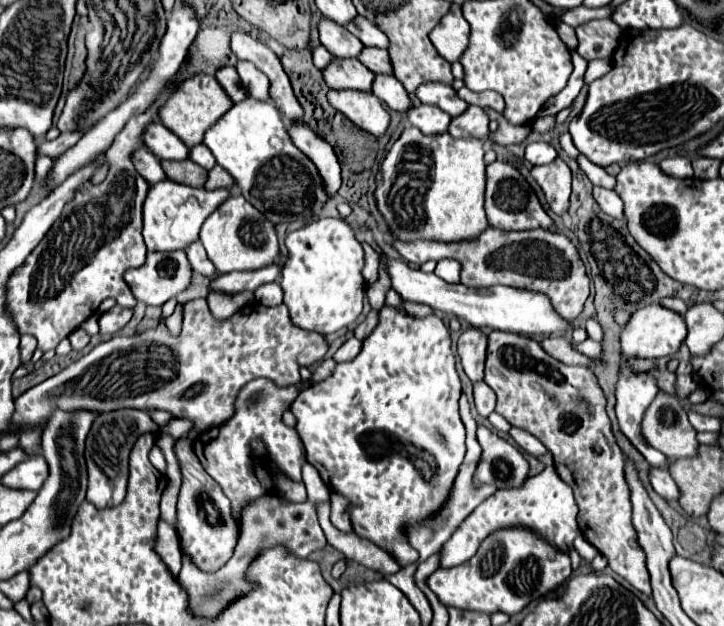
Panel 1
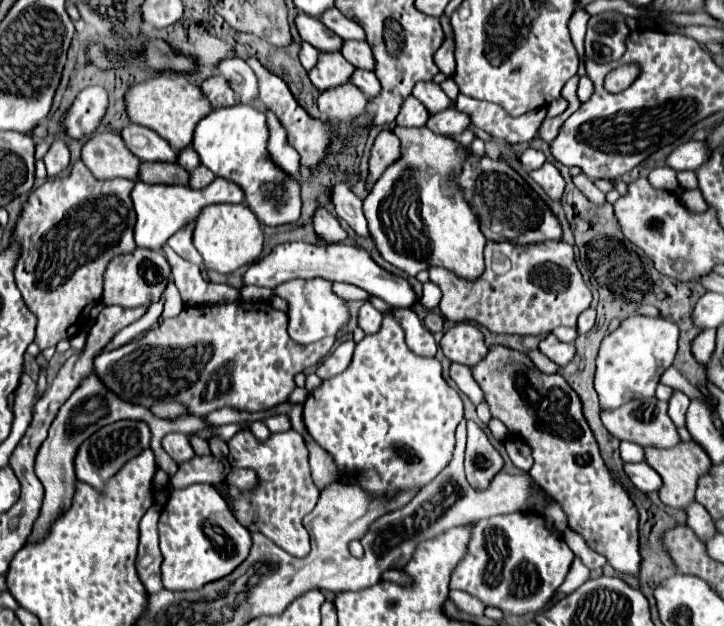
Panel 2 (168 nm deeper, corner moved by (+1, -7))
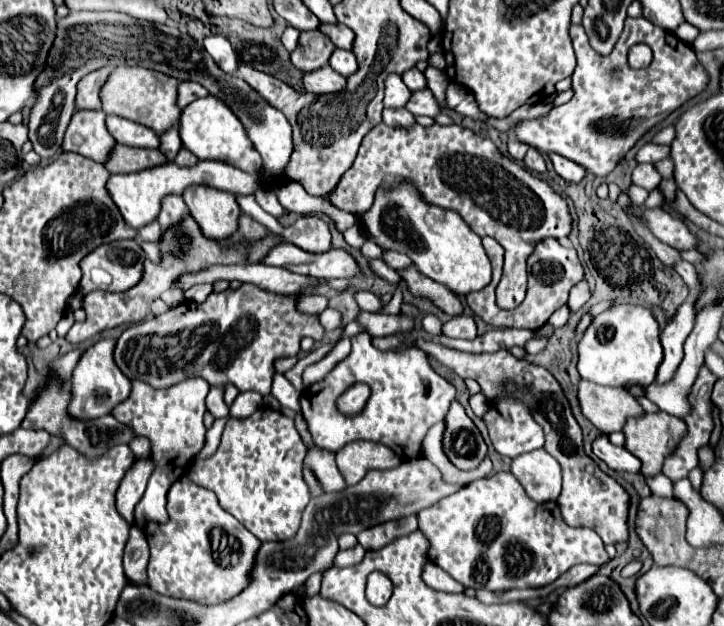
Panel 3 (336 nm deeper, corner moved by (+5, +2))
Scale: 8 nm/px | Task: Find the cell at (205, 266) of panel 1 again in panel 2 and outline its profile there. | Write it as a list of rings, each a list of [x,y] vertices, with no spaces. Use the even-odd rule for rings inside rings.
[[[192,224],[188,228],[184,228],[184,232],[176,232],[176,236],[172,236],[172,240],[168,240],[168,246],[174,248],[176,254],[180,254],[184,260],[202,266],[202,256],[198,254],[198,250],[192,244]]]

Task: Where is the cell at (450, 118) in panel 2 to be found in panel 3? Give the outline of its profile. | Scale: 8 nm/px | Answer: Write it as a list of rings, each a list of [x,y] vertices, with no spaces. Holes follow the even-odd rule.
[[[430,89],[414,91],[412,97],[410,97],[408,103],[406,103],[406,109],[408,109],[412,115],[428,115],[428,117],[436,117],[436,115],[440,113],[438,101],[434,99],[434,95],[432,95]]]

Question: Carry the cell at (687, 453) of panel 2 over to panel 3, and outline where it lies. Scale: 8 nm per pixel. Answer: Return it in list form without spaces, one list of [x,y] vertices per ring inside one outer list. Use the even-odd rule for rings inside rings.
[[[656,411],[656,413],[644,413],[640,417],[628,417],[628,423],[624,425],[622,433],[626,437],[624,447],[642,461],[642,473],[646,477],[654,477],[662,473],[662,461],[668,453],[676,449],[676,443],[682,439],[686,431],[686,423],[674,415],[668,415],[666,411]]]

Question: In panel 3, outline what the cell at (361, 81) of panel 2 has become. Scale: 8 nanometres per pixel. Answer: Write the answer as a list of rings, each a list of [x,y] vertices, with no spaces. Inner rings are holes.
[[[336,49],[336,51],[330,55],[328,65],[330,65],[334,71],[338,71],[340,75],[344,75],[344,77],[352,75],[352,73],[356,71],[356,67],[358,67],[356,57],[352,55],[352,51],[344,51],[344,49]]]

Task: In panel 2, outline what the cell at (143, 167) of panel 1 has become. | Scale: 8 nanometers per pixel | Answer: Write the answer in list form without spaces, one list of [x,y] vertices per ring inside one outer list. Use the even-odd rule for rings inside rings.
[[[102,132],[82,148],[82,162],[98,180],[128,178],[138,182],[142,160],[134,156],[118,134]]]

